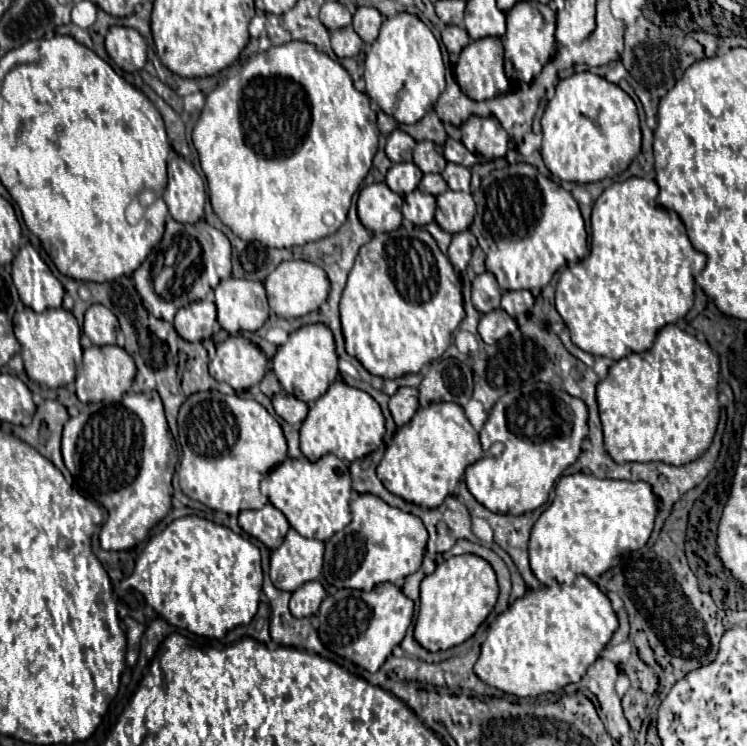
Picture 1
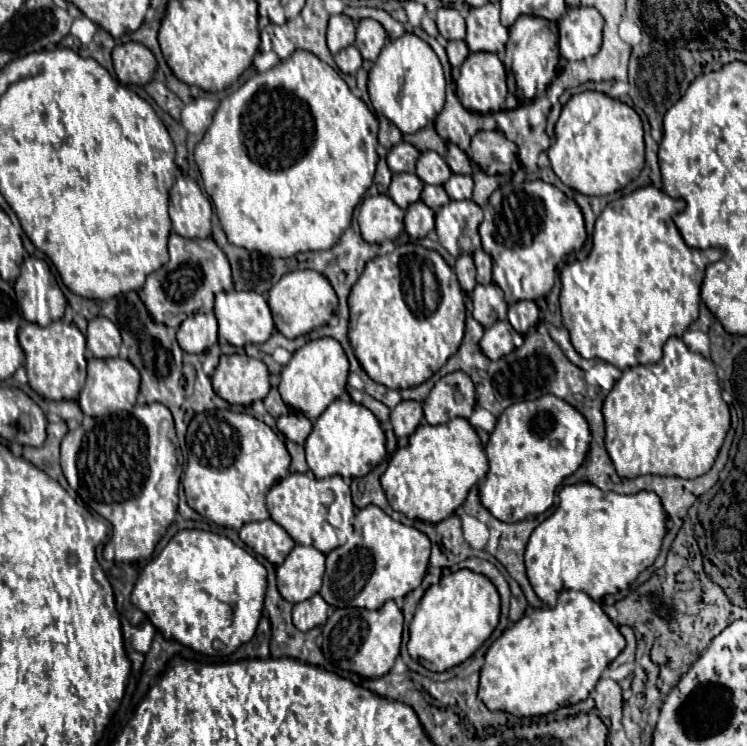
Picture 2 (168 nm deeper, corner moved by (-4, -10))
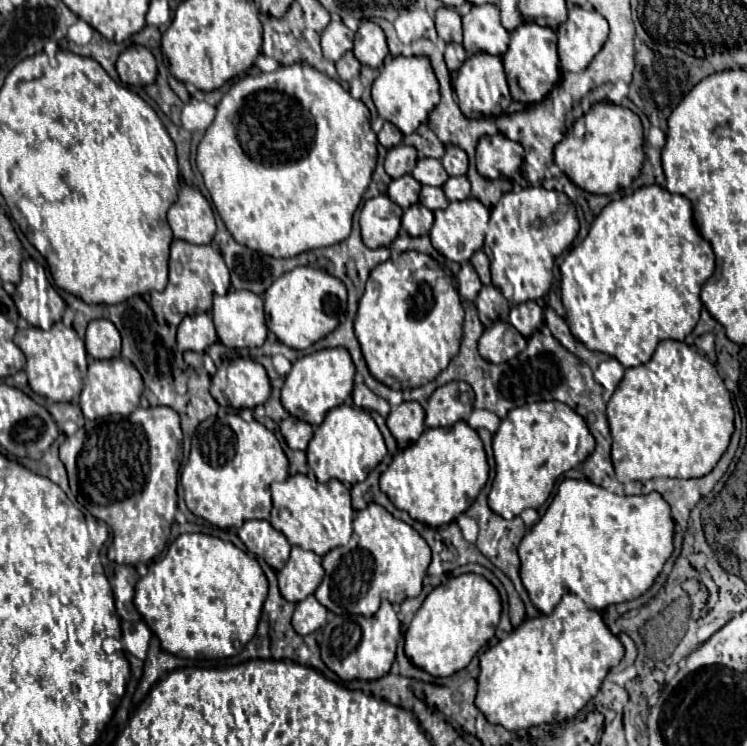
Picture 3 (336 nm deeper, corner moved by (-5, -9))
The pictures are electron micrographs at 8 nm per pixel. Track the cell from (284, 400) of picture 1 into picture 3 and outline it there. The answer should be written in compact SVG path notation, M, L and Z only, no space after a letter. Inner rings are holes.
M287 417L281 421L281 435L285 437L287 445L291 449L307 449L307 443L313 437L313 427L307 421L301 421L297 417Z

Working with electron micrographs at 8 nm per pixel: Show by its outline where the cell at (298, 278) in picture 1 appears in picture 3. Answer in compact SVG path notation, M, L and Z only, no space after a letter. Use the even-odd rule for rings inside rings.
M295 267L283 273L265 291L265 313L269 313L269 331L277 335L281 343L293 349L307 349L315 341L323 339L339 323L339 313L345 311L347 291L341 281L325 271L313 267Z

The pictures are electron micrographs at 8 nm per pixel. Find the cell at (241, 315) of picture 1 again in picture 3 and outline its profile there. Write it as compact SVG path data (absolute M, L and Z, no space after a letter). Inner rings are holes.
M229 291L227 295L213 299L213 323L219 335L219 341L227 347L261 347L267 339L267 325L265 325L265 311L263 311L263 299L255 295L253 291Z

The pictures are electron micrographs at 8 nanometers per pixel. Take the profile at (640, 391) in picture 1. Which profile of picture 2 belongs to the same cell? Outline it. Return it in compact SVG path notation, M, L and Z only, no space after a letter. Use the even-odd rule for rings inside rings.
M672 336L664 344L664 356L656 364L634 366L622 372L620 382L604 400L605 447L620 478L636 478L644 474L698 478L706 474L730 428L730 410L720 396L716 366L702 354L692 352L680 338Z

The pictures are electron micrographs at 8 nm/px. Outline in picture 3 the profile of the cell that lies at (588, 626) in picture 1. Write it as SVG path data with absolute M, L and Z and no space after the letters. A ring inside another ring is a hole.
M563 587L563 595L551 613L541 613L533 619L525 619L497 645L489 647L481 657L479 689L475 705L487 715L491 723L503 725L505 729L527 729L533 725L555 723L579 713L591 697L599 691L605 675L623 657L625 649L619 637L615 637L605 625L599 611L585 607L585 603Z

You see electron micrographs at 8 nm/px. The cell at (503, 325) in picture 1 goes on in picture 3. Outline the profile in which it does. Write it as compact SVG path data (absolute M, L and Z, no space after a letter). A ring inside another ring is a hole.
M495 321L479 339L479 353L494 364L508 362L526 346L526 338L506 321Z

